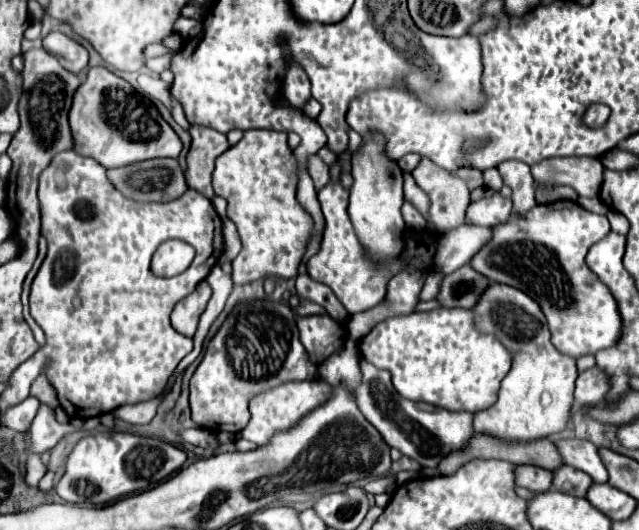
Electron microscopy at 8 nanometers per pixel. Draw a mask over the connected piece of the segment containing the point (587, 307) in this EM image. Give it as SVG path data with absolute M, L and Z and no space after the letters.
M576 201L536 205L524 215L512 213L510 221L492 227L492 239L472 257L470 265L494 283L504 283L532 297L550 327L558 351L580 357L612 347L620 337L620 317L612 293L588 269L584 257L592 243L610 233L604 215L582 209Z

